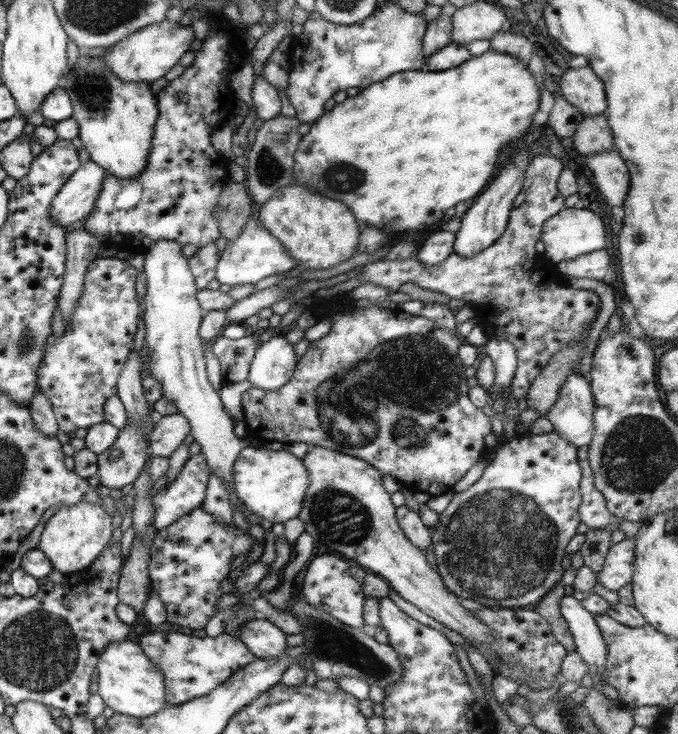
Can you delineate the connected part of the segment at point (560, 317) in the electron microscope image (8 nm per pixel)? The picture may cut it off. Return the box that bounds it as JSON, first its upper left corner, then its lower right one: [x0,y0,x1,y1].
[353,156,600,400]

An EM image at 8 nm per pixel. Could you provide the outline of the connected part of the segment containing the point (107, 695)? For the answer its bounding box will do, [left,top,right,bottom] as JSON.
[97,639,167,717]

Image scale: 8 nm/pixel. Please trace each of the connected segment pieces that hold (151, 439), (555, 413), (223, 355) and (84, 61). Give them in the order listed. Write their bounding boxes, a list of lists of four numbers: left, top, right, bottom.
[[147,413,189,458],[543,369,593,447],[211,336,257,384],[58,56,158,179]]

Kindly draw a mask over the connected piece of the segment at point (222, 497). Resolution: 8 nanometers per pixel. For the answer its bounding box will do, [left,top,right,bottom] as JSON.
[200,471,233,525]

